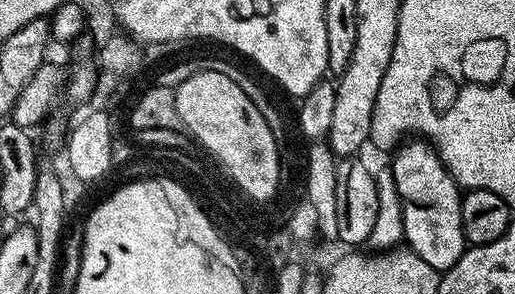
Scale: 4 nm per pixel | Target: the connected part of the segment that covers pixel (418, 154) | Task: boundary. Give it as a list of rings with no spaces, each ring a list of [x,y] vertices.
[[[404,141],[395,148],[390,159],[394,173],[394,185],[398,189],[398,197],[402,201],[402,221],[404,222],[404,238],[409,251],[413,251],[426,265],[435,271],[446,272],[461,259],[466,250],[462,233],[462,198],[461,188],[454,176],[444,168],[444,163],[437,155],[435,147],[427,141]]]

